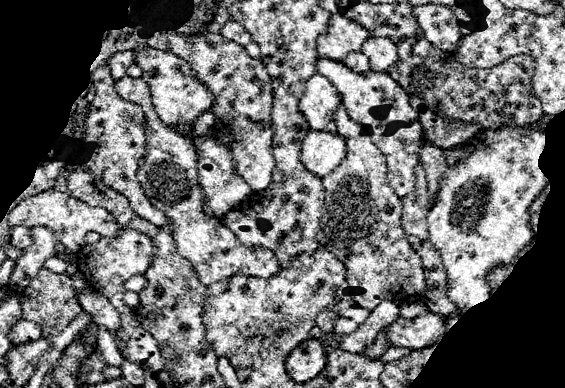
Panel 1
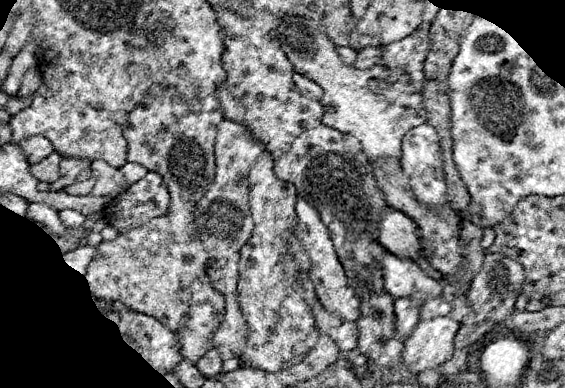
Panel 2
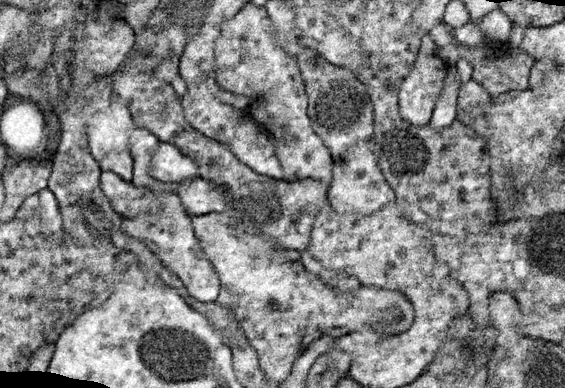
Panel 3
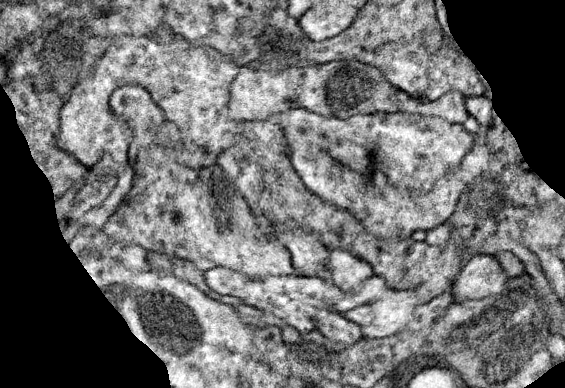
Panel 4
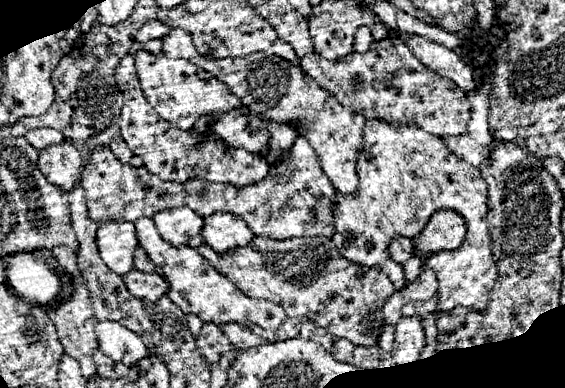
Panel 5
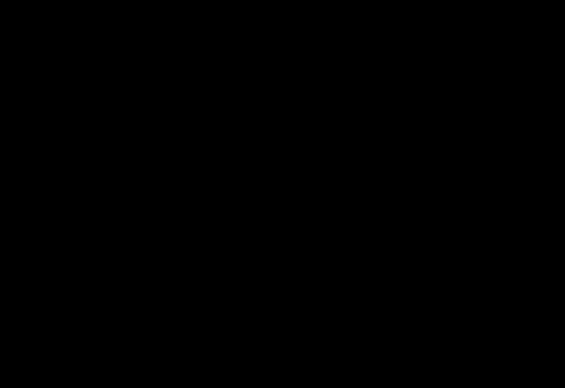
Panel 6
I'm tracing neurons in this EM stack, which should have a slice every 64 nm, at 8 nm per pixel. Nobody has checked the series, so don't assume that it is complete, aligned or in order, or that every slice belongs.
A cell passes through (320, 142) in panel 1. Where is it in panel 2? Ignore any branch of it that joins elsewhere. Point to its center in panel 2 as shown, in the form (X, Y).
(400, 235)

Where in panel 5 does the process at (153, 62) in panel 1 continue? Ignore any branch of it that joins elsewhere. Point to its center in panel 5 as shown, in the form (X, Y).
(179, 93)

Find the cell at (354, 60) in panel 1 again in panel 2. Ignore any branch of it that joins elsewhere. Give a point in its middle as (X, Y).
(439, 306)

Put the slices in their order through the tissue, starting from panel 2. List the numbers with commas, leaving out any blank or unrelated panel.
2, 3, 4, 5, 1

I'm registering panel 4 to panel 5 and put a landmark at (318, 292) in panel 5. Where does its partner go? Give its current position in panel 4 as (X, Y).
(191, 227)

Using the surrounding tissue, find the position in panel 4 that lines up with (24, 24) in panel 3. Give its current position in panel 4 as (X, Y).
(526, 349)

